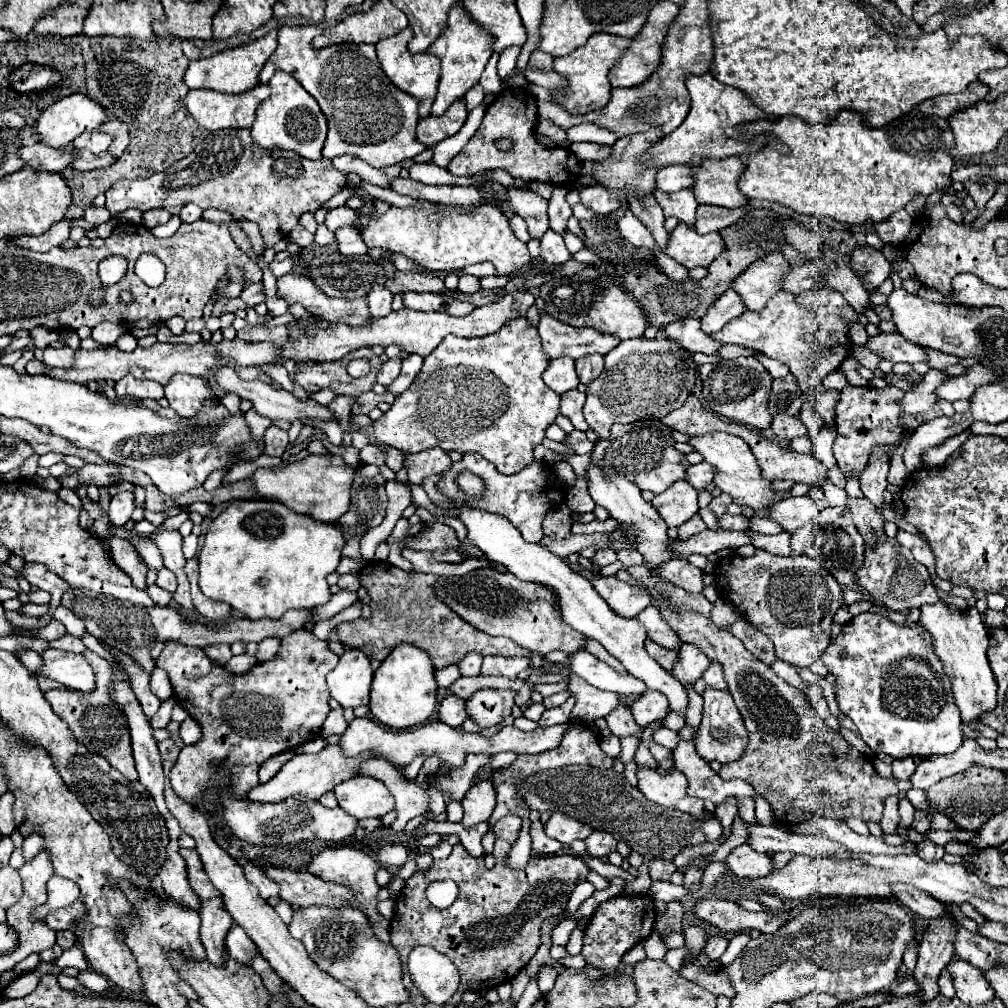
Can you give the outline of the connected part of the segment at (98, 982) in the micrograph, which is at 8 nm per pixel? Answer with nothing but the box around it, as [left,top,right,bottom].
[78,970,108,994]

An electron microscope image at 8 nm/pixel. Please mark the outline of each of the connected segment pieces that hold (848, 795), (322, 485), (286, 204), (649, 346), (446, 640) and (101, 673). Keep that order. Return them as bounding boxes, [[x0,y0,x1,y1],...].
[[614,568,898,824],[252,454,354,522],[106,128,346,248],[584,338,696,440],[336,562,565,674],[44,652,138,780]]

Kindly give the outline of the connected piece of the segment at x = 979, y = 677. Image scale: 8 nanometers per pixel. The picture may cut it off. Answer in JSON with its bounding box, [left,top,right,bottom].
[918,602,996,722]

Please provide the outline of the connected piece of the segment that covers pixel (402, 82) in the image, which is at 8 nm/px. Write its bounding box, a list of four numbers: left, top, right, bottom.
[376,26,440,118]

